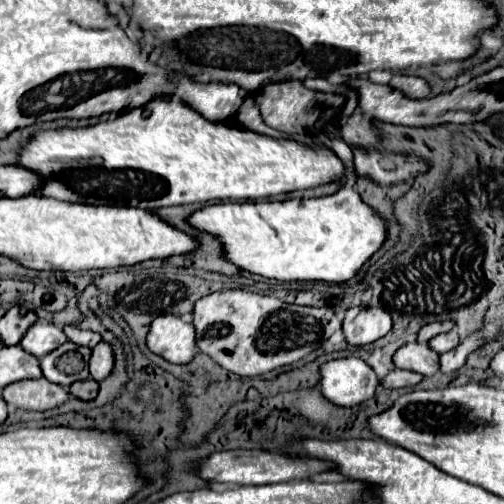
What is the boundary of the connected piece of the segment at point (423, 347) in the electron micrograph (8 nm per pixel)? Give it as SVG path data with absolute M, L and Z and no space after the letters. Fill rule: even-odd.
M406 344L396 350L392 362L396 368L412 370L422 376L432 376L438 372L438 354L428 344Z

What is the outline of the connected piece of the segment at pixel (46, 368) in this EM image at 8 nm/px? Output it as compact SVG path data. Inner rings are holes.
M68 340L66 344L46 354L40 360L40 368L46 380L62 388L68 388L72 382L90 378L90 372L88 372L90 356L92 356L92 348L78 346Z

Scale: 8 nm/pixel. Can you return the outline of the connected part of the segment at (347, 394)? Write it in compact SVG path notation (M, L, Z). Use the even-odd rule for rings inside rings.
M362 358L330 360L320 368L322 394L338 406L356 406L374 398L380 378Z

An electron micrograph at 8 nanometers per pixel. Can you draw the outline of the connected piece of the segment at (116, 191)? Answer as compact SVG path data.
M158 98L142 108L136 108L134 112L126 112L126 116L116 116L114 120L80 130L64 128L38 132L20 150L18 164L38 172L44 178L44 190L38 192L40 196L50 196L64 202L136 206L150 210L210 200L258 200L294 190L326 186L346 178L344 162L324 144L300 142L294 138L274 138L224 122L210 122L176 98Z

